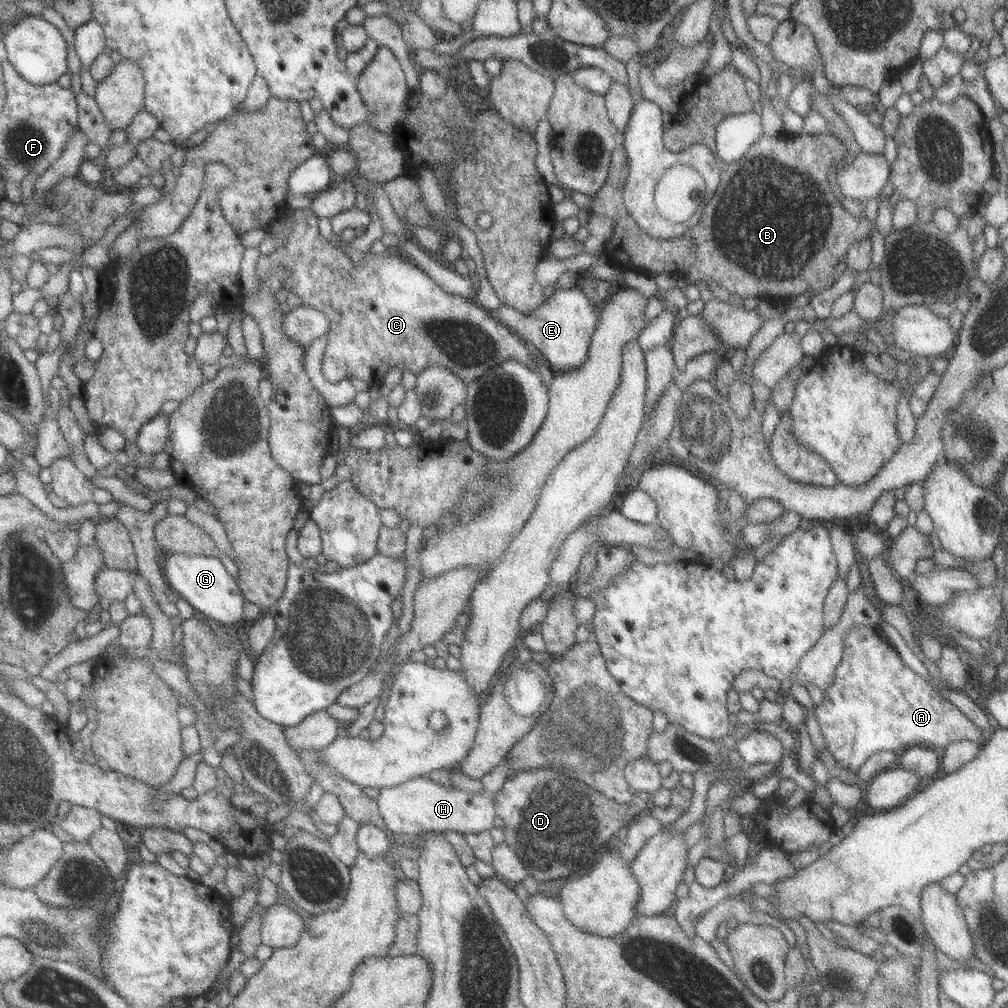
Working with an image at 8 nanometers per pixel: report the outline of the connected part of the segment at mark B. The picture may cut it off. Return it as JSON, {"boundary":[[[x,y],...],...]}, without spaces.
{"boundary":[[[784,131],[774,135],[761,134],[758,140],[743,153],[743,156],[739,158],[738,161],[732,163],[720,163],[722,174],[719,179],[718,188],[715,189],[713,196],[705,203],[699,220],[694,225],[687,227],[682,235],[673,239],[664,240],[651,238],[651,236],[647,236],[645,233],[641,232],[641,229],[635,224],[635,221],[628,215],[628,211],[624,209],[624,206],[622,205],[623,181],[619,178],[619,176],[621,176],[619,172],[621,172],[623,166],[623,156],[621,150],[618,150],[613,152],[610,156],[607,178],[602,184],[602,188],[591,196],[590,202],[587,206],[589,207],[591,214],[594,213],[599,216],[606,216],[612,220],[613,230],[611,230],[611,235],[609,235],[605,244],[604,252],[614,262],[625,262],[628,265],[645,269],[649,271],[650,275],[669,273],[674,277],[689,277],[691,282],[694,282],[694,285],[696,286],[699,284],[705,285],[704,282],[706,281],[710,283],[715,282],[717,287],[723,289],[723,291],[729,296],[740,296],[743,299],[757,297],[772,301],[784,301],[787,298],[801,295],[803,293],[806,294],[829,289],[832,286],[834,267],[837,265],[837,262],[844,257],[846,251],[851,247],[851,244],[855,244],[855,242],[859,242],[859,240],[863,240],[863,238],[867,238],[871,235],[873,224],[869,223],[864,215],[855,218],[848,211],[845,211],[839,203],[838,194],[831,187],[831,164],[837,161],[847,161],[847,159],[848,152],[842,145],[842,142],[831,135],[808,135],[802,133],[792,136]]]}

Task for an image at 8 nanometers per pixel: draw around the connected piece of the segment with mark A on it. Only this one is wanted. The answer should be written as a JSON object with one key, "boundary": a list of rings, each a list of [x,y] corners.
{"boundary":[[[867,625],[848,628],[842,636],[842,655],[835,667],[834,679],[823,691],[821,703],[814,706],[820,734],[835,763],[857,773],[863,762],[877,752],[900,753],[912,747],[927,747],[940,752],[947,744],[961,740],[983,745],[979,729],[957,707],[943,699],[933,685],[904,665],[899,654],[891,648],[883,643],[876,629]]]}

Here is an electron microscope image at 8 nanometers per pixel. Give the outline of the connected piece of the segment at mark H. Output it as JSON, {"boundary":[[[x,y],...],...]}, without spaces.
{"boundary":[[[428,777],[413,778],[405,784],[399,784],[395,788],[383,788],[376,792],[377,805],[381,816],[383,817],[386,829],[397,835],[408,834],[411,836],[422,835],[427,832],[439,833],[461,833],[466,834],[479,834],[489,831],[495,826],[495,818],[497,818],[497,804],[496,800],[491,800],[491,796],[483,792],[481,794],[472,794],[451,788],[443,788],[441,784],[433,782]]]}

